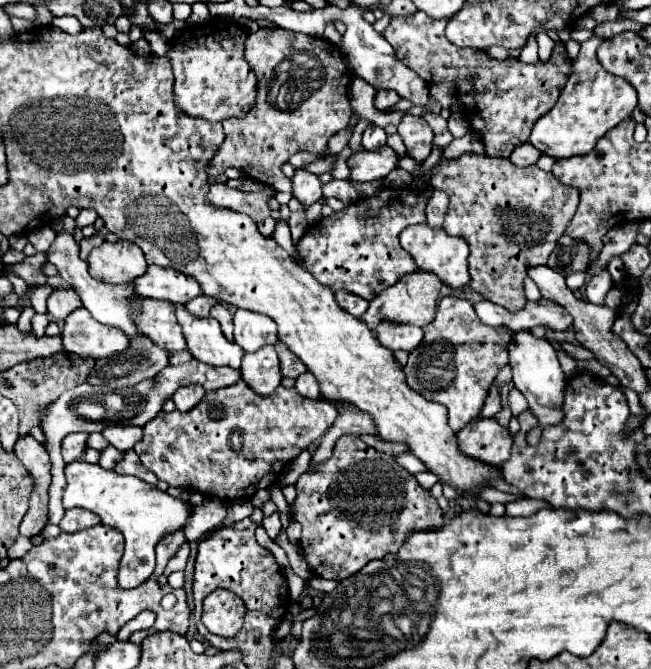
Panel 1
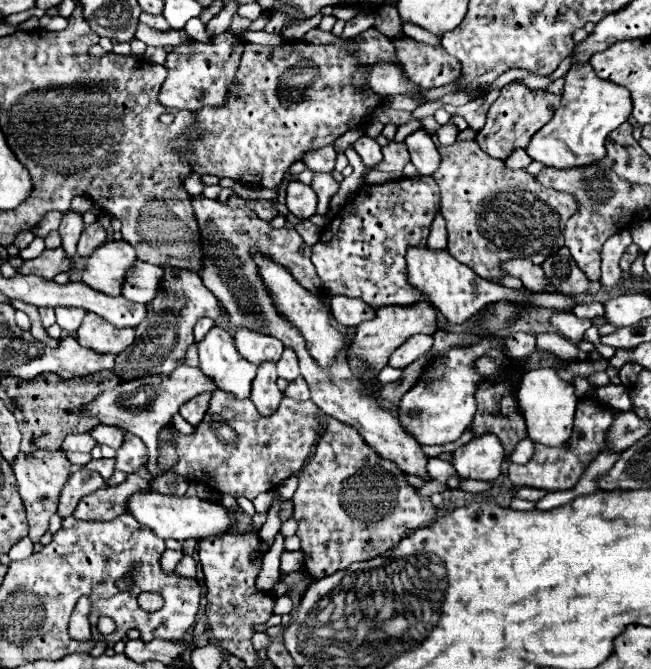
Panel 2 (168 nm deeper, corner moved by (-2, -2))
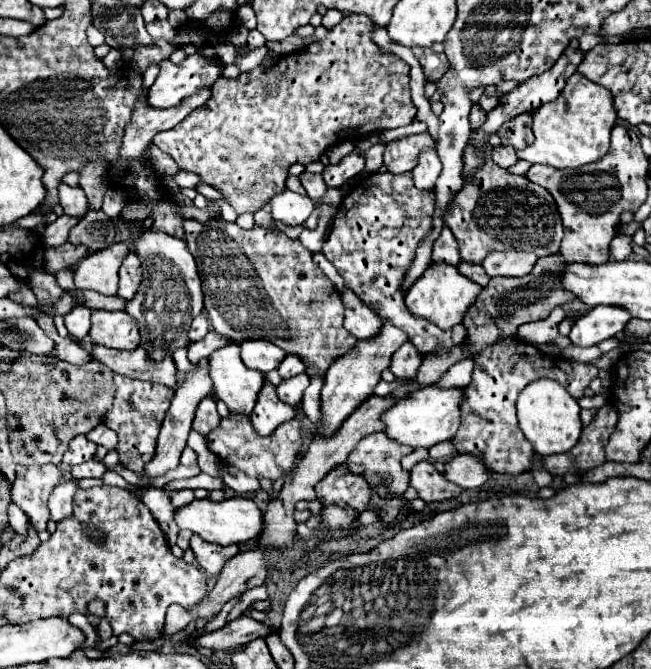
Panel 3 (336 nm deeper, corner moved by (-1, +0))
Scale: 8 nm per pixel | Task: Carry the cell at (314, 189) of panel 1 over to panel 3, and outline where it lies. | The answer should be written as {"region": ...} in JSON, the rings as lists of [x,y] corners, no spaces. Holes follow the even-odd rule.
{"region":[[[283,190],[275,198],[271,198],[271,218],[285,226],[303,224],[313,212],[313,208],[315,202],[311,202],[311,198],[295,194],[291,190]]]}

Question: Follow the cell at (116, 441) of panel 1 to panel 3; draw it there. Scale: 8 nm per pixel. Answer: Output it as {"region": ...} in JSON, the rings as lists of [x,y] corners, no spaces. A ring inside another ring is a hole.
{"region":[[[99,424],[91,432],[87,432],[87,438],[99,446],[105,446],[107,450],[117,446],[117,434],[111,428],[107,428],[105,424]]]}

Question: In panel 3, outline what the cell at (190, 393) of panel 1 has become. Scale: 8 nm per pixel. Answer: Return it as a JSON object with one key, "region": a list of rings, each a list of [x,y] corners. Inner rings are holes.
{"region":[[[203,398],[203,402],[197,406],[195,412],[195,420],[193,420],[193,430],[207,436],[211,430],[215,430],[215,426],[219,426],[221,418],[217,414],[215,402],[211,398]]]}

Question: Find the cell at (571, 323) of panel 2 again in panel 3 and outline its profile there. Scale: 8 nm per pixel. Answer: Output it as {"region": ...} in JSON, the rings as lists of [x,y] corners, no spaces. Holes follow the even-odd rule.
{"region":[[[595,306],[587,314],[583,314],[583,318],[575,320],[569,340],[573,346],[581,346],[581,348],[595,346],[621,332],[627,320],[631,320],[631,314],[627,314],[627,310],[623,308]]]}

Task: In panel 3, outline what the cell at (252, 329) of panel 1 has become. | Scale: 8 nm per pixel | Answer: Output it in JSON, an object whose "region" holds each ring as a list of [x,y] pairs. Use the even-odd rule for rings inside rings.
{"region":[[[245,340],[241,342],[241,358],[247,368],[259,370],[267,374],[269,370],[275,370],[279,362],[285,358],[285,350],[279,350],[273,342],[267,340]]]}

